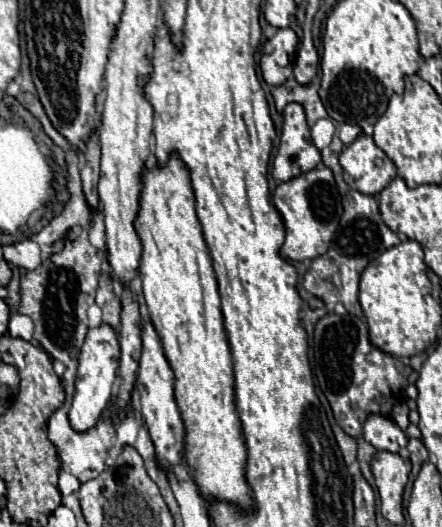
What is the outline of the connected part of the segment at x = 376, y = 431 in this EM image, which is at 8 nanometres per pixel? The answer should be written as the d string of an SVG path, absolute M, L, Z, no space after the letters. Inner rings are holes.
M370 415L364 423L364 439L380 451L396 453L400 447L406 447L406 433L386 415Z

